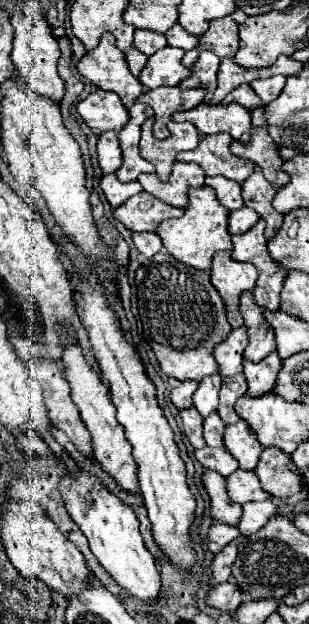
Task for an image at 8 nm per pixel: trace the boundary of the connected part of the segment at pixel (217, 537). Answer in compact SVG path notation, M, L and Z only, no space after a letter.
M215 522L209 530L209 550L211 552L219 552L221 548L225 548L231 540L235 540L239 536L239 528L235 526L229 526L229 524L223 524L223 522Z

